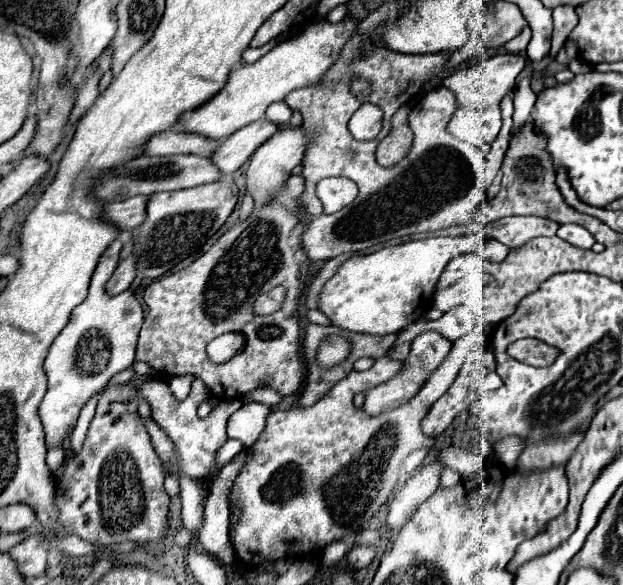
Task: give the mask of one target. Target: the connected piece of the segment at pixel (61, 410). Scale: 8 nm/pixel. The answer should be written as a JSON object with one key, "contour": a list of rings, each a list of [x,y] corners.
{"contour":[[[114,240],[104,258],[100,258],[100,264],[96,266],[86,300],[72,310],[70,322],[50,346],[44,364],[48,374],[48,392],[38,406],[38,416],[44,424],[48,448],[60,446],[68,432],[74,430],[80,410],[86,406],[86,402],[96,392],[106,388],[114,374],[126,370],[136,360],[136,342],[142,328],[144,310],[130,290],[120,292],[118,296],[110,296],[104,288],[118,266],[120,250],[122,240]]]}

